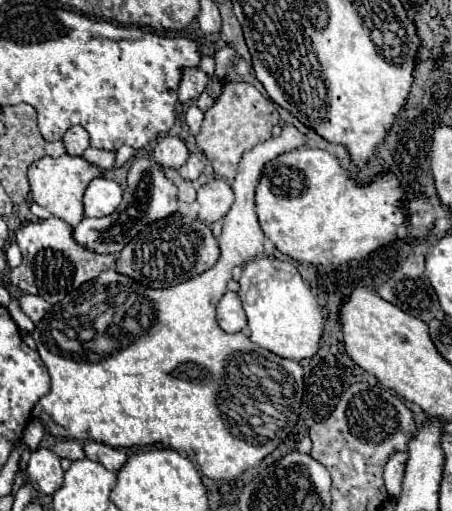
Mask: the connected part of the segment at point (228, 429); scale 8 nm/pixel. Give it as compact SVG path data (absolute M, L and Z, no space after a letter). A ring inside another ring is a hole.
M284 124L278 138L256 144L242 156L238 174L232 182L234 204L224 216L222 236L218 238L220 258L210 270L164 290L144 288L132 278L108 270L96 278L96 294L92 298L76 292L76 296L70 298L72 304L66 304L64 312L48 312L36 324L32 338L36 340L36 350L52 378L50 392L38 400L40 410L48 416L36 418L42 420L44 428L48 426L52 436L68 440L92 438L114 448L142 448L150 444L162 444L164 448L172 448L180 454L186 454L190 460L196 460L204 476L214 480L230 480L256 466L292 432L300 414L304 392L300 364L252 344L246 334L222 332L216 322L216 304L226 292L226 284L232 278L232 268L242 266L264 252L264 232L254 210L254 190L262 178L264 166L280 154L304 144L306 136L296 126ZM98 308L108 310L106 316L110 316L110 320L106 318L108 324L104 324L108 326L108 362L96 362L98 330L92 332L92 310ZM258 376L264 376L266 382L260 382Z

